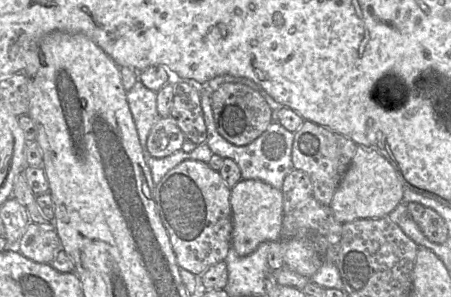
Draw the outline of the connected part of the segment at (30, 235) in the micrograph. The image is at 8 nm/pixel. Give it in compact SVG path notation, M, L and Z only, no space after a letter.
M30 222L19 240L19 253L37 263L48 264L62 250L55 231L44 230Z

